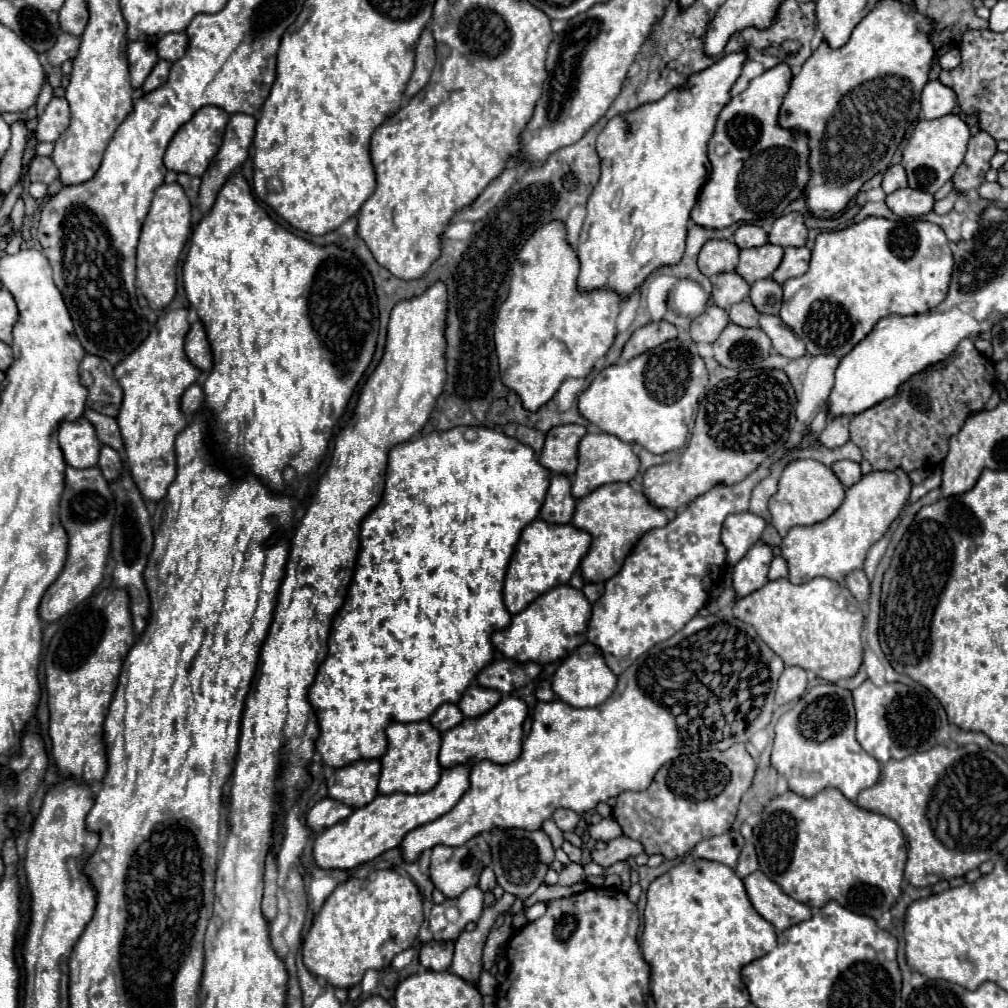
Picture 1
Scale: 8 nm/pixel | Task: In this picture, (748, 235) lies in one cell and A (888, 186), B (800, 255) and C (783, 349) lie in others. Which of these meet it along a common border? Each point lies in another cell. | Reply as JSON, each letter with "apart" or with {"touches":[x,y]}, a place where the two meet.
{"A":"apart","B":"apart","C":"apart"}

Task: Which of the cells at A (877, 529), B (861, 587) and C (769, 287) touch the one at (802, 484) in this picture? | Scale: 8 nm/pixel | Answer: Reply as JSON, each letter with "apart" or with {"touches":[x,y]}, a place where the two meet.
{"A":{"touches":[818,521]},"B":"apart","C":"apart"}

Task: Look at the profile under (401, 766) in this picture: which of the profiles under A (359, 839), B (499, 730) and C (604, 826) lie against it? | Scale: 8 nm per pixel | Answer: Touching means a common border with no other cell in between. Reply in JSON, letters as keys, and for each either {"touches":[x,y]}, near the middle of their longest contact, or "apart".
{"A":{"touches":[414,793]},"B":{"touches":[439,752]},"C":"apart"}

